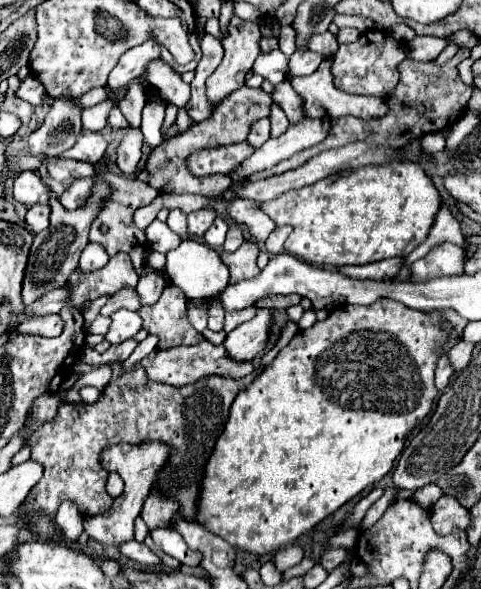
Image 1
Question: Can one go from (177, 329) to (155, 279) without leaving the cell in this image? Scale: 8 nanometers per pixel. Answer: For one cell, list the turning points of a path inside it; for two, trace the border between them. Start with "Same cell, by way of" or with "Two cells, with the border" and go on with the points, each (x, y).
Two cells, with the border (140, 307), (151, 307), (153, 304), (156, 304), (159, 301), (159, 298), (161, 297), (161, 294), (163, 293), (165, 286), (168, 286), (169, 282)

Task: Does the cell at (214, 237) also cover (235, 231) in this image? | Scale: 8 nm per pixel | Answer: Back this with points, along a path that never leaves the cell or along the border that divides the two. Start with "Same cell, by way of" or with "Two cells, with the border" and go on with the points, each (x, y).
Two cells, with the border (221, 250), (226, 240), (229, 224)

